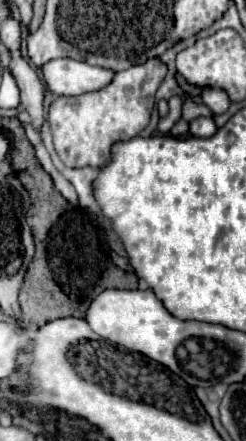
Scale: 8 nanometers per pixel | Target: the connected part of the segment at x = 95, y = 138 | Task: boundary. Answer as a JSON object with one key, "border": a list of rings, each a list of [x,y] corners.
{"border":[[[158,58],[148,60],[146,64],[132,66],[128,70],[116,72],[114,80],[98,90],[82,96],[58,96],[48,114],[50,130],[54,136],[54,148],[60,160],[68,168],[94,166],[102,168],[110,162],[110,148],[116,142],[136,138],[150,122],[154,94],[164,80],[168,68]]]}

